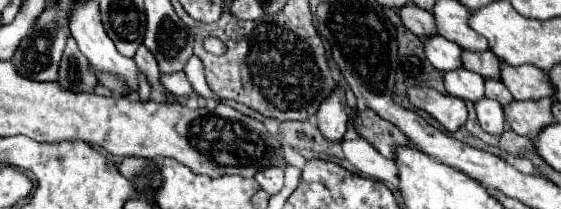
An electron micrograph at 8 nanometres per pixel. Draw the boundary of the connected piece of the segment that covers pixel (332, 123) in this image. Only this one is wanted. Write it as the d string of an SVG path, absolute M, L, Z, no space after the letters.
M337 83L329 99L323 99L319 111L315 113L319 121L319 129L329 141L341 141L347 129L347 103L345 103L345 87Z

